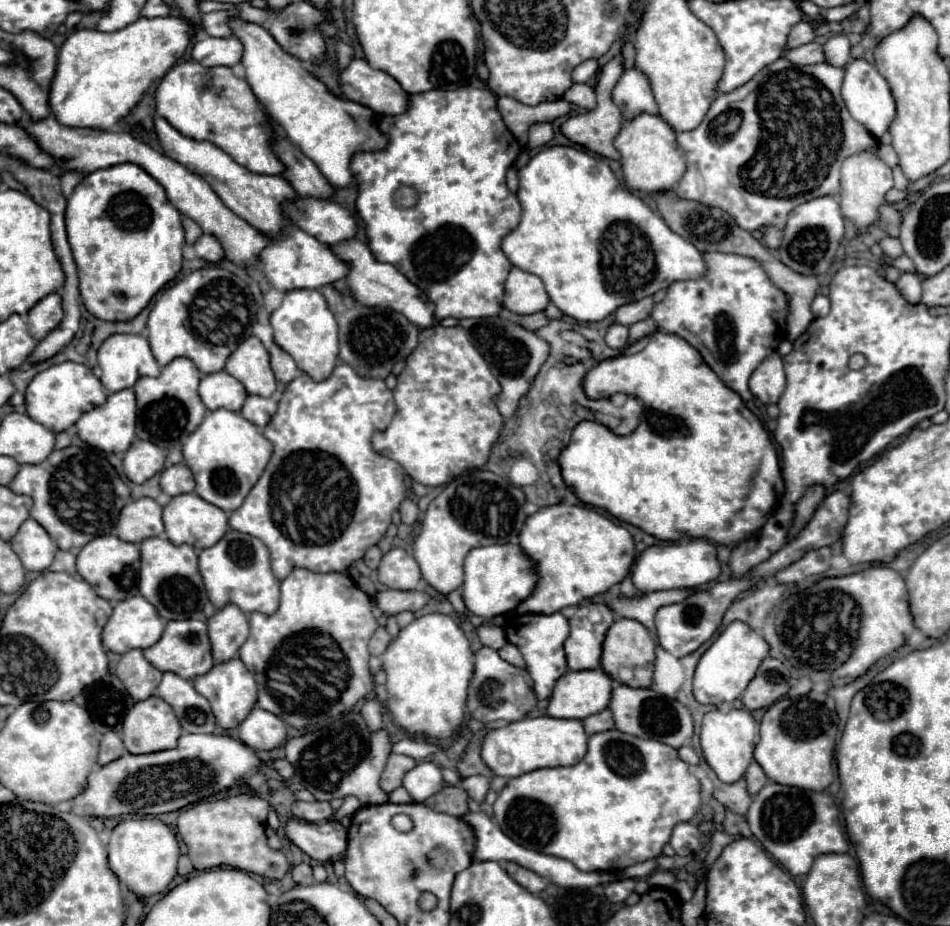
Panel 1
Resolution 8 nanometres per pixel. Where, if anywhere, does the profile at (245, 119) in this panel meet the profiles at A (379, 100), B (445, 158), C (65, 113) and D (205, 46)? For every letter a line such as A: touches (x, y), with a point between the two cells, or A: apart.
A: apart
B: apart
C: touches (167, 71)
D: touches (209, 65)

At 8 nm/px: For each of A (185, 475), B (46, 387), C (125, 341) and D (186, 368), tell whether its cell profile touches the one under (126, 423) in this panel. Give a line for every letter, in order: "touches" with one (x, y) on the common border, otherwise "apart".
A: apart
B: touches (90, 409)
C: touches (121, 389)
D: touches (136, 411)

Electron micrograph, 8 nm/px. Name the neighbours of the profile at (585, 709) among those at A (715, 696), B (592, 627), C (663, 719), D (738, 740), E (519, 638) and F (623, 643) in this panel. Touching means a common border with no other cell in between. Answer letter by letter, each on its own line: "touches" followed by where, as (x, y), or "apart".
A: apart
B: touches (584, 669)
C: touches (610, 695)
D: apart
E: touches (555, 684)
F: touches (608, 674)

